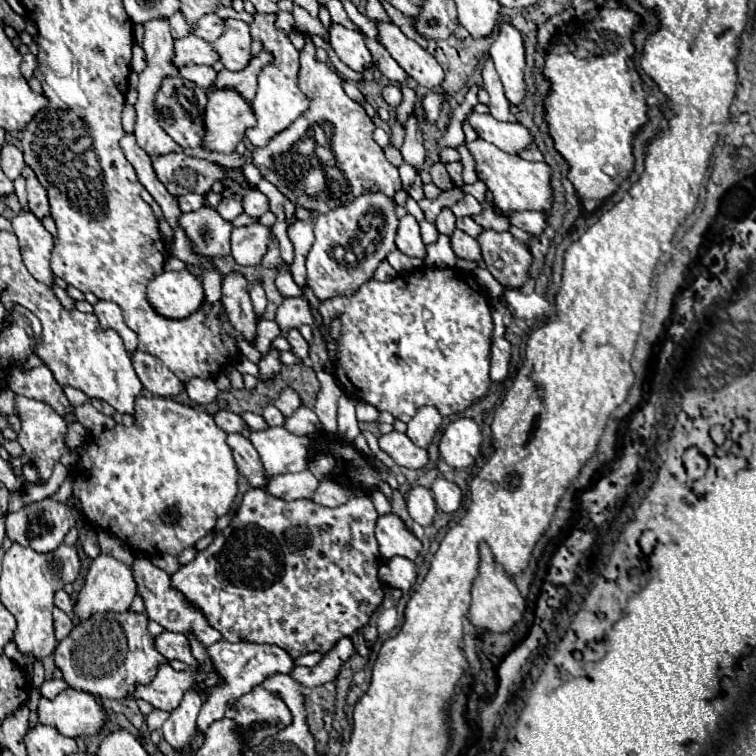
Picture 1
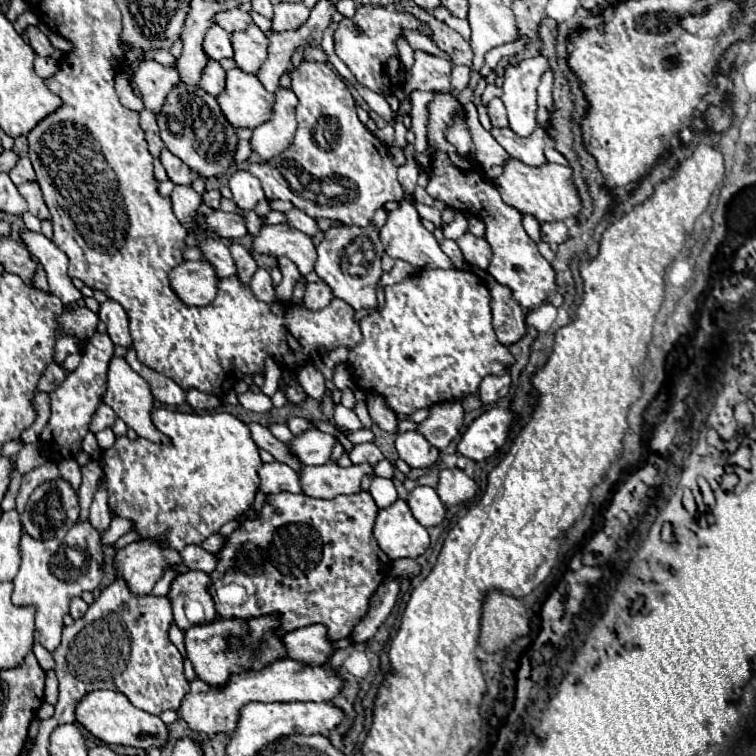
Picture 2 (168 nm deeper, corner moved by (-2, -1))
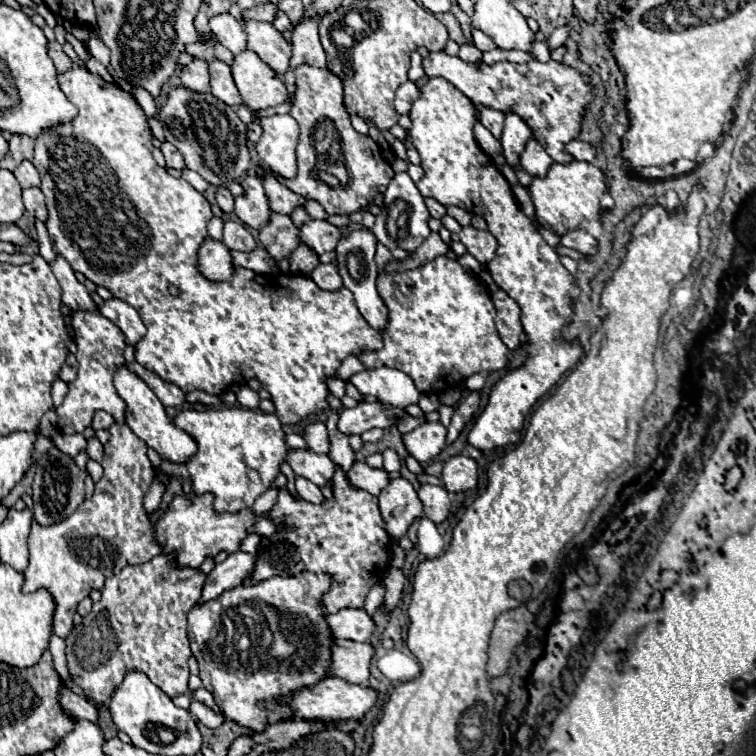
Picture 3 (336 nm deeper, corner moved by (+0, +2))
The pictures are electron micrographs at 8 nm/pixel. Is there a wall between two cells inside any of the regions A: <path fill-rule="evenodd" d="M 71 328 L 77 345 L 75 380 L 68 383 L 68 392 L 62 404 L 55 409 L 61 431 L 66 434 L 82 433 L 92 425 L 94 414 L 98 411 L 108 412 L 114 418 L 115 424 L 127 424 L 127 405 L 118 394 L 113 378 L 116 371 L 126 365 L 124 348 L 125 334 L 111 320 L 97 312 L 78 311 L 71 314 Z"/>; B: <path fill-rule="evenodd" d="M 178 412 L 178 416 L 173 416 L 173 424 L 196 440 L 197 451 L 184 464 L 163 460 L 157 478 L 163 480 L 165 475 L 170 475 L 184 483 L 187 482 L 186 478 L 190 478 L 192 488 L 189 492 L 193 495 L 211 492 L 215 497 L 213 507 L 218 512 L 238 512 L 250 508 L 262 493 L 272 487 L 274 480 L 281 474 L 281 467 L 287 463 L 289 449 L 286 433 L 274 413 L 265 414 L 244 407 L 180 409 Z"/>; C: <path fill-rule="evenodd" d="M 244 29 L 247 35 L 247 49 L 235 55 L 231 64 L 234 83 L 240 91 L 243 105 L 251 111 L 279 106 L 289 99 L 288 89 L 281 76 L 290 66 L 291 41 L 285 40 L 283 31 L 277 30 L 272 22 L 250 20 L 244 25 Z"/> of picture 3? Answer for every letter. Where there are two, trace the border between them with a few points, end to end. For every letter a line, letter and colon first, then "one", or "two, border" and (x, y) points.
A: one
B: one
C: two, border (247, 49), (254, 51), (280, 77)

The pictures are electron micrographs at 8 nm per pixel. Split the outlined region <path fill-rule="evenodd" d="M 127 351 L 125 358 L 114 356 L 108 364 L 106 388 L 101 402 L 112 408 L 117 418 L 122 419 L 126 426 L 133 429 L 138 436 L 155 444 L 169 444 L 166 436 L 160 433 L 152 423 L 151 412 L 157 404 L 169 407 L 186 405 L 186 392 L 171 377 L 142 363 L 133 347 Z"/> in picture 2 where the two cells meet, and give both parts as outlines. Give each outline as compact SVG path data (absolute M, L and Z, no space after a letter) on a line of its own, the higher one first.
M130 347L127 351L126 361L150 385L156 404L169 407L186 405L186 392L174 379L147 367L145 363L138 359L136 350L133 347Z
M114 356L108 364L106 388L102 394L101 402L112 408L117 418L122 419L126 426L133 429L138 436L155 444L169 444L166 436L160 433L152 423L151 412L157 404L152 396L150 385L130 367L126 358Z

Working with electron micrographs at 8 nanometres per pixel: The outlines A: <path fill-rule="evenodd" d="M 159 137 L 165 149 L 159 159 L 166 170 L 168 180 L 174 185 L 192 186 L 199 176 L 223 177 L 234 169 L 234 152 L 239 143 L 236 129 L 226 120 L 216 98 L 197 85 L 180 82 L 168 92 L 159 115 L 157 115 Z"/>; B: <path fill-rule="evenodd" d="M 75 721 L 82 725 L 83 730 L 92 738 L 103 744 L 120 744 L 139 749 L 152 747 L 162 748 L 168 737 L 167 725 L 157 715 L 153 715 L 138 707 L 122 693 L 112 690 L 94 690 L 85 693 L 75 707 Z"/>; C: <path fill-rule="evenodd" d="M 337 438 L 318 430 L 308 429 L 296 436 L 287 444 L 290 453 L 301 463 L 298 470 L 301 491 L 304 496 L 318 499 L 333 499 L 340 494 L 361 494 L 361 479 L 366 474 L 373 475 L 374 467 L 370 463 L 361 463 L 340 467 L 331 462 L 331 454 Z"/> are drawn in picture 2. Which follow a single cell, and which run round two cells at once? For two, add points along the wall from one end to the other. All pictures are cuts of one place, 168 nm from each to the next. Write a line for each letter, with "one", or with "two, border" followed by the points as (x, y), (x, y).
A: two, border (165, 148), (175, 154), (199, 175)
B: one
C: two, border (330, 462), (315, 465), (301, 466)

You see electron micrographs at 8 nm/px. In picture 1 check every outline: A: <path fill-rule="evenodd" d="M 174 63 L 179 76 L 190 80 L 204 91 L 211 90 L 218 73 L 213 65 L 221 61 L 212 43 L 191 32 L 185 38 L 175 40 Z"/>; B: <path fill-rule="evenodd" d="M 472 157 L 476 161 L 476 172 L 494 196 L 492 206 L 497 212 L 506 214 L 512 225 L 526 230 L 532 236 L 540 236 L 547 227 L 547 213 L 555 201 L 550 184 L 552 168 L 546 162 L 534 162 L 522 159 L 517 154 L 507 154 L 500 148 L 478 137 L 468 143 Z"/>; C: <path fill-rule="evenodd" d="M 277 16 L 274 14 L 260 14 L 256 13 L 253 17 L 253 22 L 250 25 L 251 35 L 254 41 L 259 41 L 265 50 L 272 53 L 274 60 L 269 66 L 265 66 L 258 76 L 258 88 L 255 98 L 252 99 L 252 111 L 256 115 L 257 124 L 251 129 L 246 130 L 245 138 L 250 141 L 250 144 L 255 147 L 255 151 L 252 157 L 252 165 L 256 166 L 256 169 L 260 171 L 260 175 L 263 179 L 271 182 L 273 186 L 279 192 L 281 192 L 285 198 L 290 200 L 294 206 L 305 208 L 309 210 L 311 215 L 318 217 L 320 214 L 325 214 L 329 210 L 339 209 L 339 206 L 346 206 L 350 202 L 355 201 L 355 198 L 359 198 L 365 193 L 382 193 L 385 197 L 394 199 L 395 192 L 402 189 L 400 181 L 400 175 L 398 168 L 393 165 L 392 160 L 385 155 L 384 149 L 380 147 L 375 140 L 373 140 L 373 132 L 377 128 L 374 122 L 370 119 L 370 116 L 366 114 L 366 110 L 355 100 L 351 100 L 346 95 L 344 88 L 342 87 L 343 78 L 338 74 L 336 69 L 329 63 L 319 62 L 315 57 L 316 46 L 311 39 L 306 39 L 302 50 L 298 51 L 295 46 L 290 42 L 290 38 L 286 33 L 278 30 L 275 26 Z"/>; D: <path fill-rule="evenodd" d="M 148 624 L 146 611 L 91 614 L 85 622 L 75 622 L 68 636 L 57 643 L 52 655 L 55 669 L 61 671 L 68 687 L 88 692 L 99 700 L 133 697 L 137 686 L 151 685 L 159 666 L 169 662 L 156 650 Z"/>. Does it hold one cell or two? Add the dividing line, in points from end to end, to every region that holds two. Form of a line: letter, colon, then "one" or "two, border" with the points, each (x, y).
A: two, border (212, 65), (192, 64), (178, 68)
B: two, border (546, 213), (537, 210), (524, 210), (508, 212), (506, 214)
C: two, border (299, 51), (296, 82), (308, 100), (308, 106), (266, 145), (255, 148)
D: one

